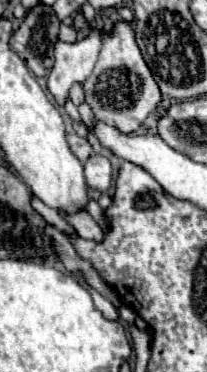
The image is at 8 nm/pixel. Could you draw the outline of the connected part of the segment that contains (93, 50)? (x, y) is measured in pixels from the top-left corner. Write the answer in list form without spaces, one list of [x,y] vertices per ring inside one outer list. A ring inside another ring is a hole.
[[[90,29],[84,41],[76,41],[76,43],[56,41],[54,45],[56,65],[48,75],[48,91],[54,95],[58,105],[64,107],[70,87],[74,83],[84,83],[92,73],[102,47],[102,35],[104,31]]]

